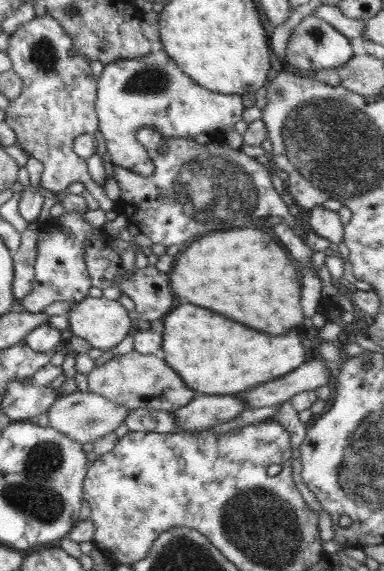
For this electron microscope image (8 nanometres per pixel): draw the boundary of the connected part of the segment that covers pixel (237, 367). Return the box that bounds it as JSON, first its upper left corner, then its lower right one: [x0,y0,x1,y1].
[162,304,305,396]

